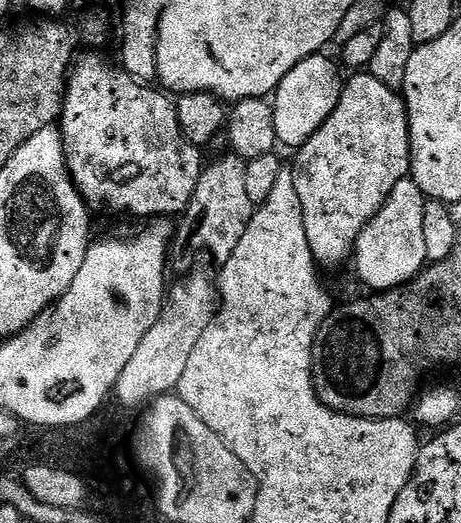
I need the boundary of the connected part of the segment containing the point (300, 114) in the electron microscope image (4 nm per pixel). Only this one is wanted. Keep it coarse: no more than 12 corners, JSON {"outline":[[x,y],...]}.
{"outline":[[318,54],[274,92],[281,146],[299,149],[331,117],[344,84]]}

